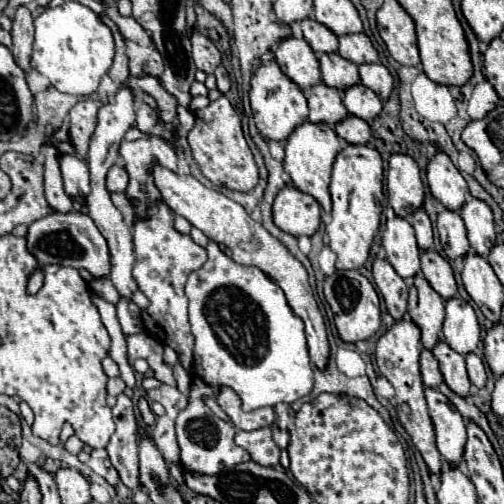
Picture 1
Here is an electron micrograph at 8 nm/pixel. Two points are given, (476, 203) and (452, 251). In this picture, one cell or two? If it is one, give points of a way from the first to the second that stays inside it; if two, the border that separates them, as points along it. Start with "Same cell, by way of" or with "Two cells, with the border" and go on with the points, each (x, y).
Two cells, with the border (459, 211), (460, 216), (462, 217), (464, 224), (466, 225), (467, 237), (471, 249)

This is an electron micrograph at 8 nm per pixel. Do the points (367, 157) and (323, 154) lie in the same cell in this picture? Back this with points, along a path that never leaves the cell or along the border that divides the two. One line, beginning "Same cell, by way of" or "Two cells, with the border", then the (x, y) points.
Two cells, with the border (331, 213), (332, 197), (329, 189), (331, 182), (331, 171), (334, 160), (336, 159), (338, 152), (340, 152), (340, 150), (343, 150), (344, 144)

